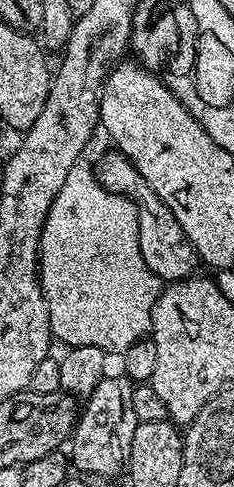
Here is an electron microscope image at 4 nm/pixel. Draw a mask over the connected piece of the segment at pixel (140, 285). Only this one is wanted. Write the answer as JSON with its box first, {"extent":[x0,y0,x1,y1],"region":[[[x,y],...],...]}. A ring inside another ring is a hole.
{"extent":[39,161,163,353],"region":[[[78,161],[67,173],[67,181],[63,181],[63,189],[55,197],[51,209],[45,218],[45,227],[41,231],[41,249],[39,252],[39,278],[41,280],[41,292],[45,295],[45,300],[49,303],[49,324],[53,330],[53,339],[56,342],[65,343],[66,348],[82,347],[83,345],[95,345],[103,349],[106,353],[124,353],[131,349],[136,342],[146,338],[151,331],[151,313],[155,301],[163,290],[162,280],[158,279],[151,269],[147,269],[147,261],[143,261],[143,253],[139,253],[139,217],[137,216],[137,206],[130,199],[123,195],[116,195],[108,191],[97,179],[97,171],[89,168],[85,161]]]}

